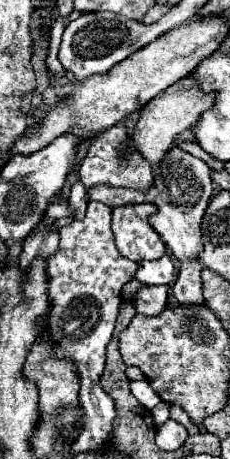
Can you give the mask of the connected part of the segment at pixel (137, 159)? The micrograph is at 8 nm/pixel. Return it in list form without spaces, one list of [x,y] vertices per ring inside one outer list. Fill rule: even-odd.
[[[117,123],[111,129],[97,135],[97,139],[91,143],[87,157],[83,159],[83,163],[79,167],[79,181],[85,185],[85,190],[93,185],[111,185],[111,187],[147,191],[153,185],[153,175],[151,175],[151,165],[131,145],[131,139],[127,135],[125,125]]]

